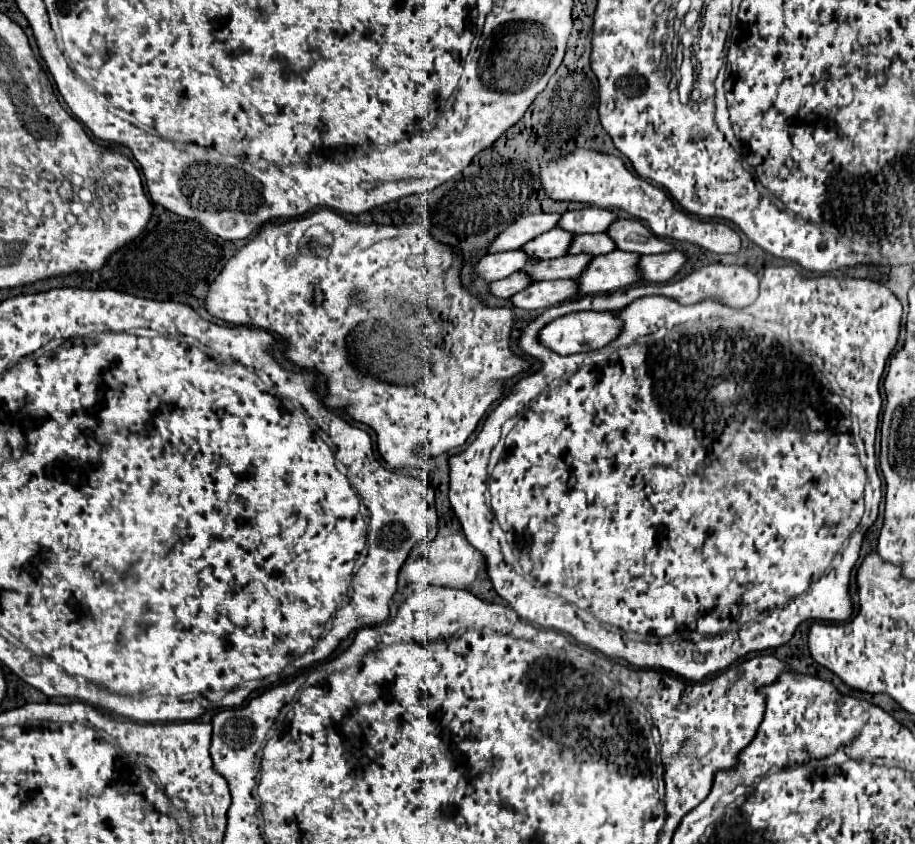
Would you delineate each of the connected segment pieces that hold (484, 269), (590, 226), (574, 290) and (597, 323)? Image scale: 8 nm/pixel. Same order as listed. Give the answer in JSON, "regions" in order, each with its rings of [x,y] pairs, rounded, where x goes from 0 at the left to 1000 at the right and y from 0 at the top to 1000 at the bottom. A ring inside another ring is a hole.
{"regions":[[[[557,296],[557,299],[544,299],[529,303],[520,315],[518,322],[525,325],[529,332],[540,334],[549,332],[566,320],[570,320],[577,310],[577,301],[573,296]]],[[[640,244],[636,249],[619,251],[614,256],[614,268],[616,273],[625,273],[625,277],[640,277],[640,275],[662,275],[669,263],[675,261],[675,254],[669,249],[651,246],[651,244]]],[[[603,332],[603,334],[584,334],[575,344],[562,348],[560,360],[573,367],[601,365],[610,363],[632,348],[632,332]]],[[[630,370],[623,374],[614,374],[601,382],[599,386],[595,386],[590,393],[590,403],[601,415],[621,422],[621,419],[660,412],[662,408],[667,408],[678,398],[678,391],[680,391],[680,379],[675,377],[675,370]]]]}

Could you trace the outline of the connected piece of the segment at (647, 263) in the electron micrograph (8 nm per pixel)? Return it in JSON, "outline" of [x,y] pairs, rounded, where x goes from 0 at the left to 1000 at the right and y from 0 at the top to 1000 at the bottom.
{"outline":[[[734,296],[728,301],[715,301],[715,303],[702,303],[699,306],[699,320],[704,332],[708,334],[730,334],[734,332],[748,315],[752,306],[748,299]]]}

